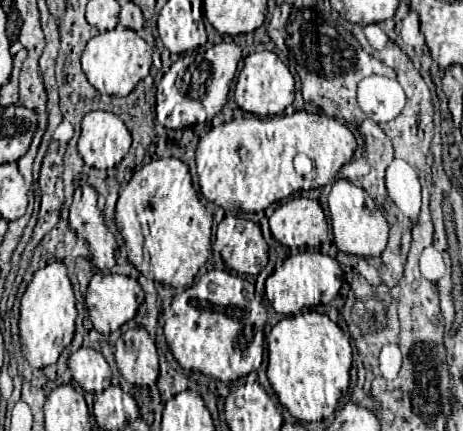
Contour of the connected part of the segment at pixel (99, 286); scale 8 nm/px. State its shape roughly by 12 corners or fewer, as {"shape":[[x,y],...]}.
{"shape":[[97,272],[85,302],[93,328],[119,330],[139,310],[141,286]]}

